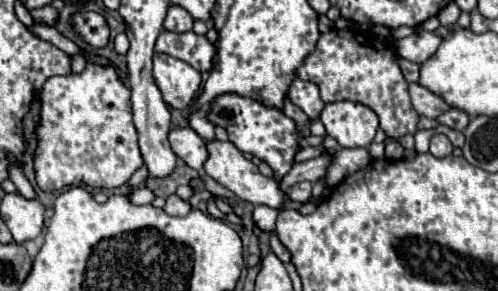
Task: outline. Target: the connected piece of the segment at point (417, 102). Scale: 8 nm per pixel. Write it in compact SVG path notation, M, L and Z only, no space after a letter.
M411 83L409 85L409 93L411 93L411 103L415 105L415 109L421 115L427 115L427 117L437 119L439 115L443 115L445 111L451 109L451 105L447 105L439 95L435 95L433 91L425 89L419 83Z

